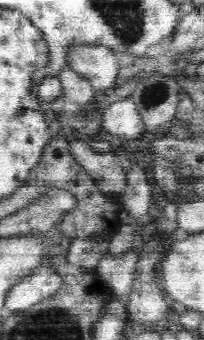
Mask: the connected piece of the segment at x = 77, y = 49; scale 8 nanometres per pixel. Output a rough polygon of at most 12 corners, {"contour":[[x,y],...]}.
{"contour":[[76,43],[68,67],[96,91],[114,87],[121,67],[107,45]]}

